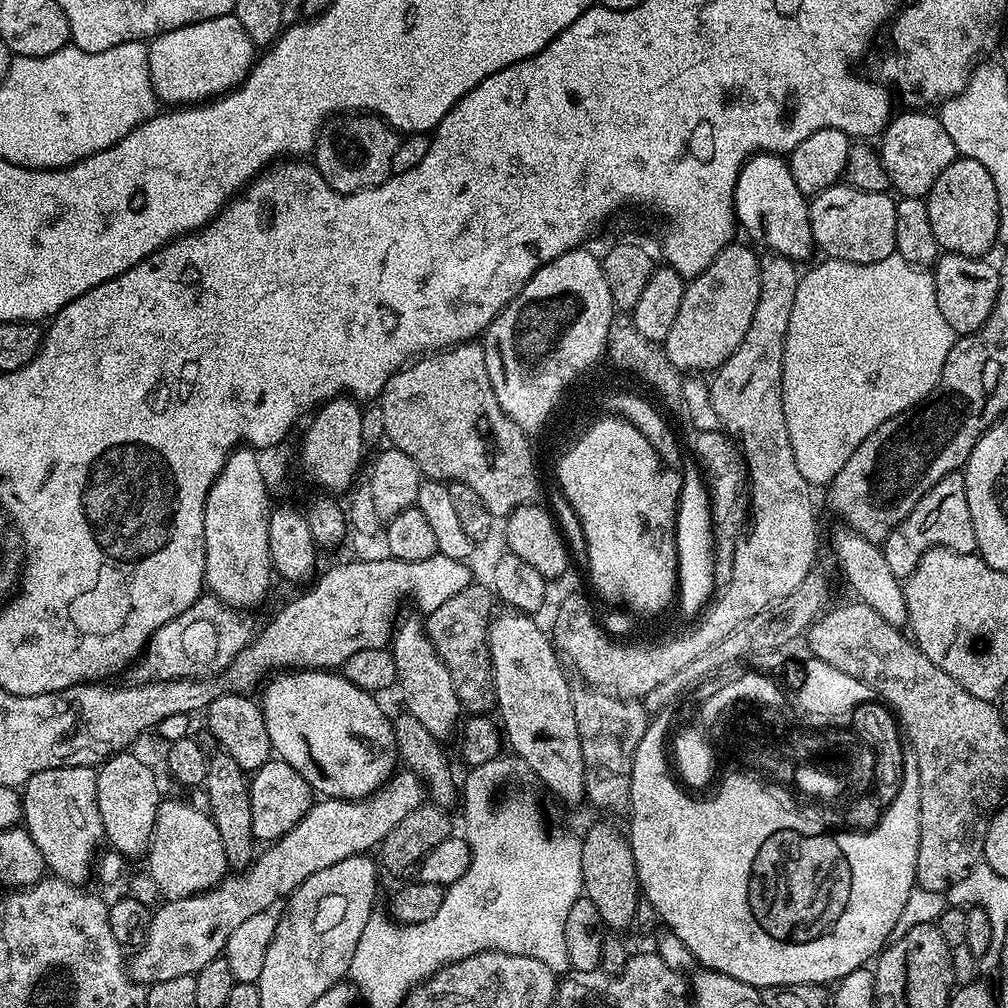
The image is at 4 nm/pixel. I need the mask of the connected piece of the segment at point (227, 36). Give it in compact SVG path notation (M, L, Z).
M235 14L210 18L206 22L194 22L178 30L163 32L148 44L148 73L157 101L164 103L165 100L168 103L165 105L168 106L191 106L231 92L240 87L251 72L254 63L252 51L254 45L250 34L242 30L242 22L238 22Z

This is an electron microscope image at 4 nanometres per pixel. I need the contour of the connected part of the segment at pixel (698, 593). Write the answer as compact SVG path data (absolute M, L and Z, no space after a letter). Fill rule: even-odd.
M688 460L681 469L680 494L676 510L676 604L681 612L691 618L699 617L708 606L714 589L714 528L712 526L712 503L705 480L695 461Z

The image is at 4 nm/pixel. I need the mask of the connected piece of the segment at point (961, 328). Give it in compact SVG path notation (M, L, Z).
M944 252L931 269L942 318L950 322L957 337L971 336L990 318L1000 289L1000 269L991 259Z

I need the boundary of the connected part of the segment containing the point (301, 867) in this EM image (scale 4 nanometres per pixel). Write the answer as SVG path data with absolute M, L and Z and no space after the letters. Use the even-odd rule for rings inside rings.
M400 771L374 795L366 796L363 800L317 799L312 809L300 819L298 826L292 828L282 839L269 843L265 847L268 849L261 856L259 853L248 868L225 876L219 884L197 896L164 900L161 908L151 913L143 944L133 951L136 952L133 956L131 953L127 961L132 979L138 984L151 986L158 982L167 982L169 978L195 976L202 970L202 966L221 959L226 942L230 942L230 934L234 934L234 930L238 930L238 926L242 926L246 918L254 918L254 914L269 911L273 907L271 904L279 905L291 896L302 882L306 882L310 874L318 874L318 870L326 870L326 866L334 866L334 862L342 862L342 858L362 856L379 849L386 834L390 834L390 830L394 830L394 826L398 826L398 822L402 822L402 818L406 818L410 810L420 807L426 800L425 782L412 771Z

